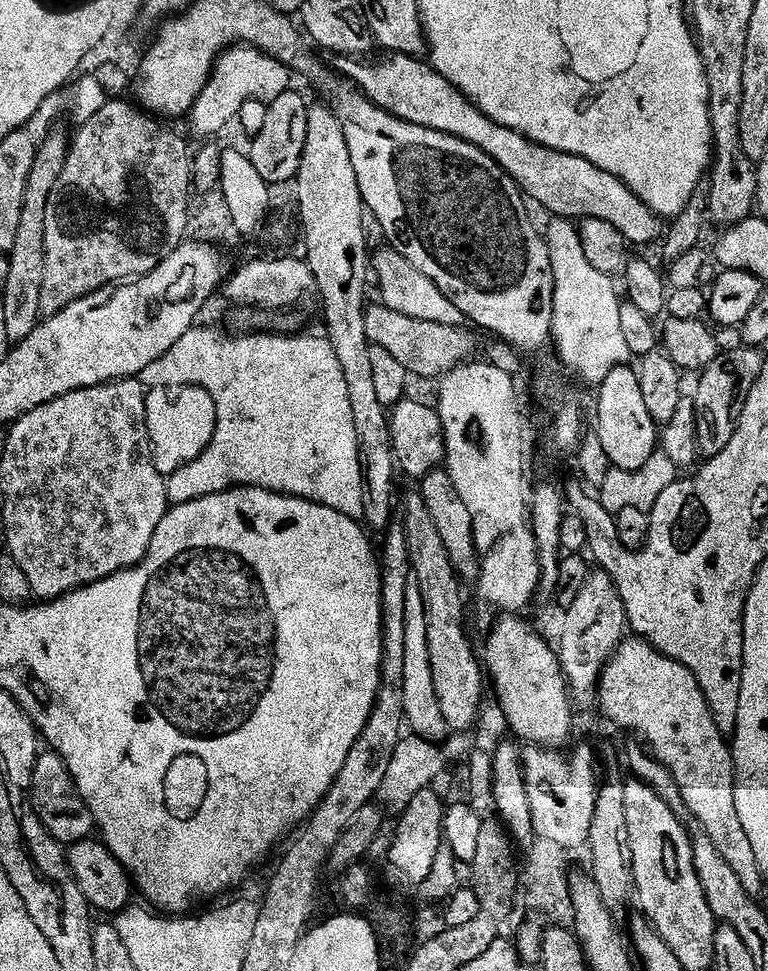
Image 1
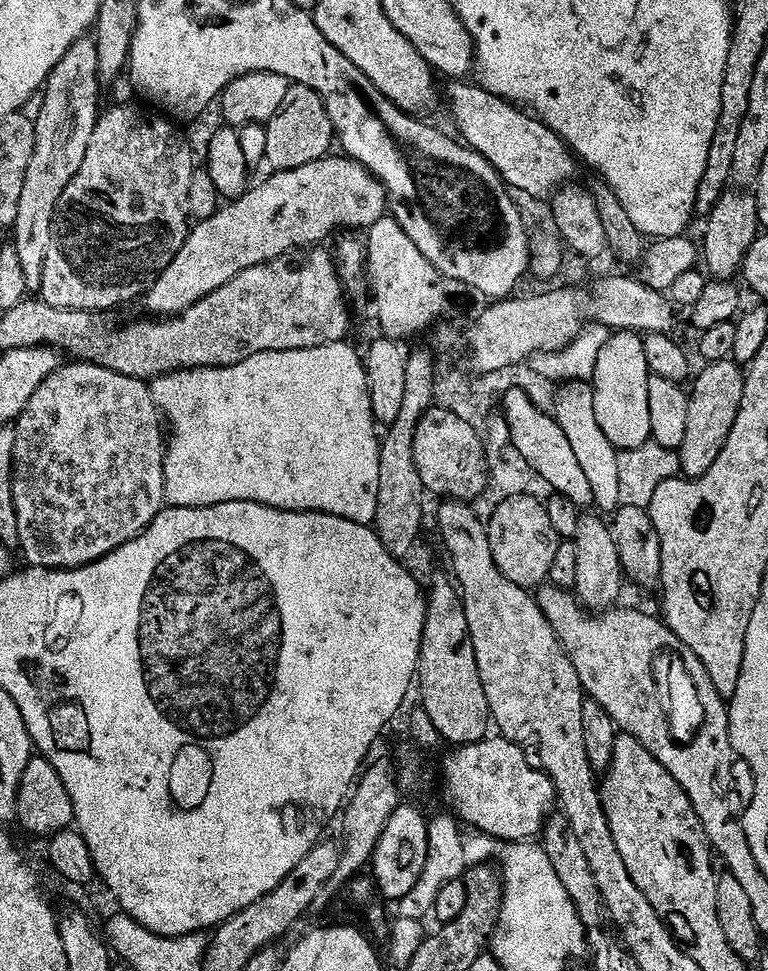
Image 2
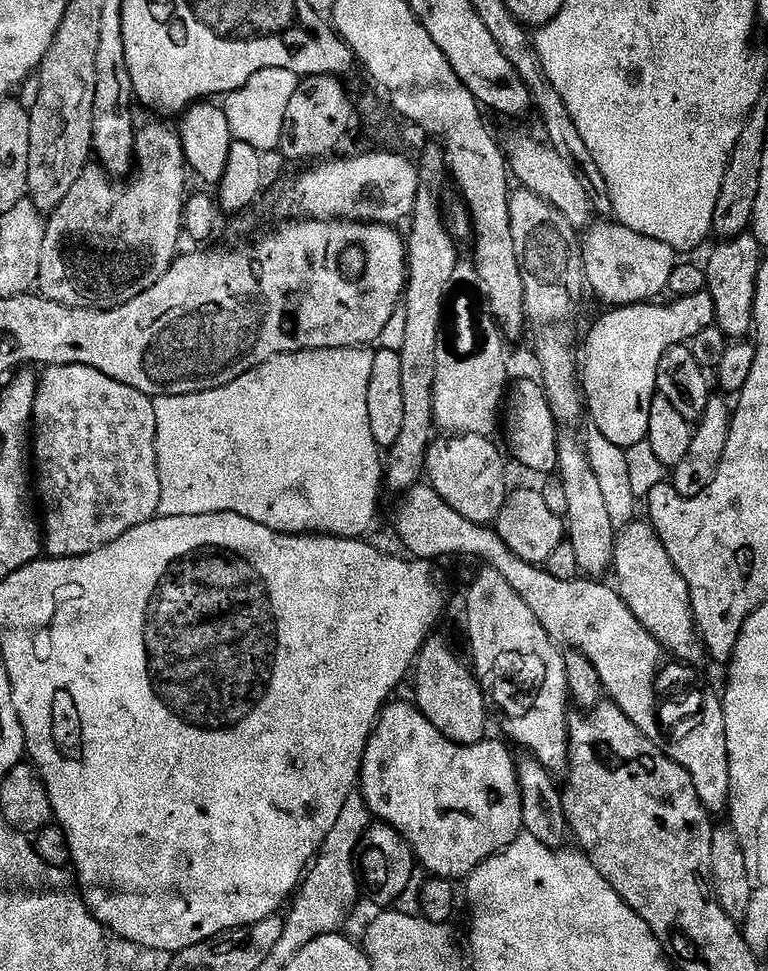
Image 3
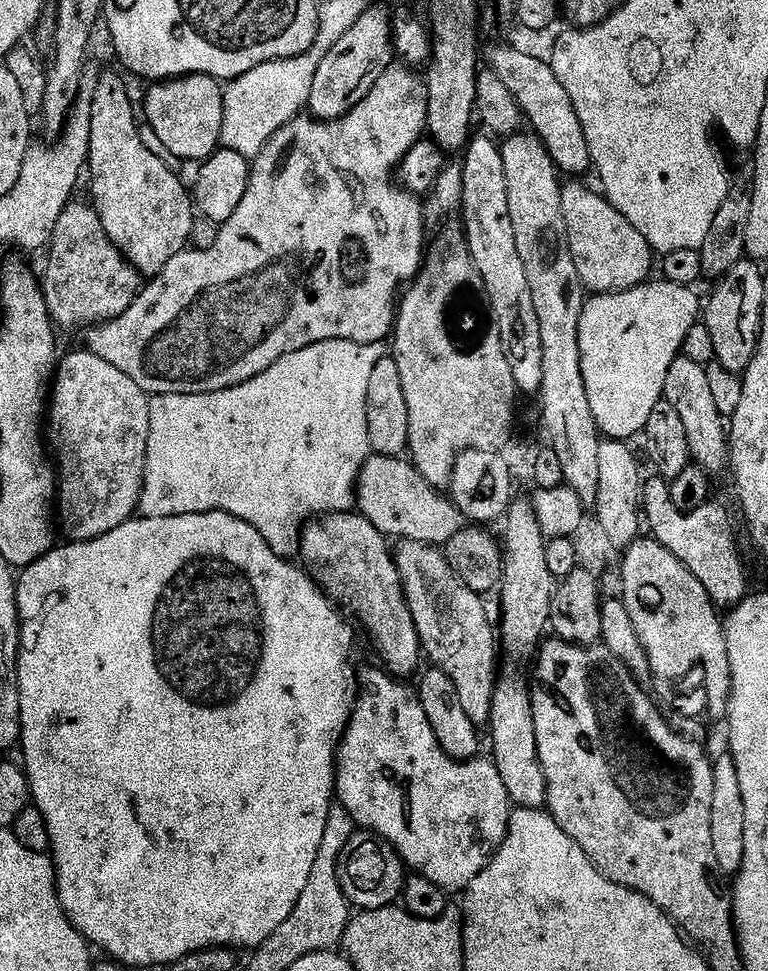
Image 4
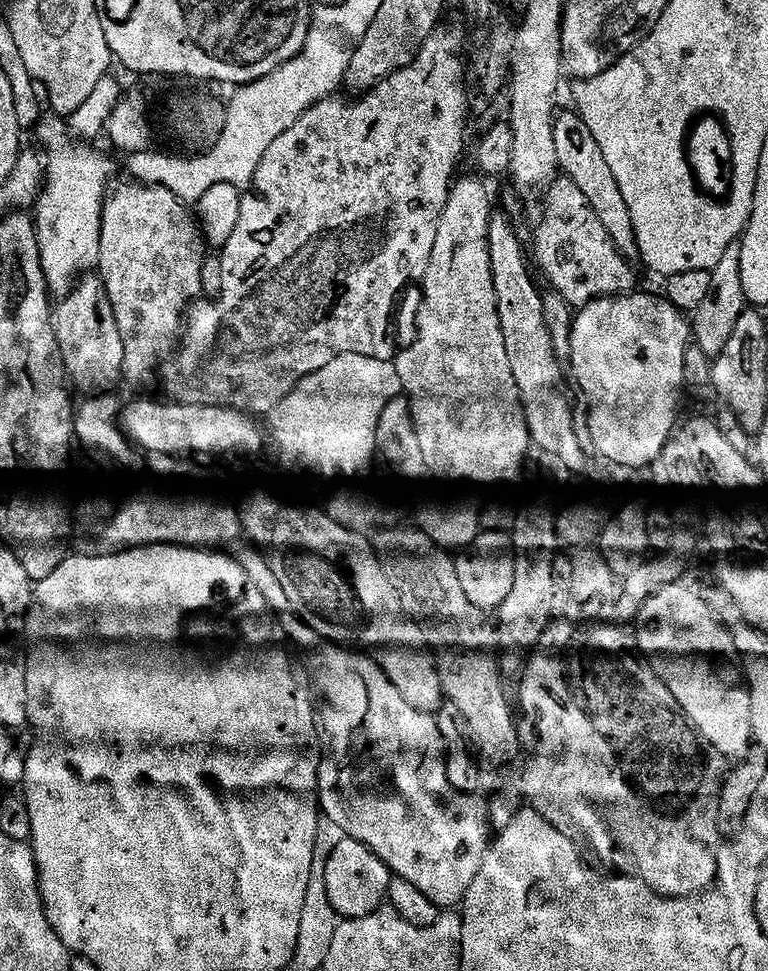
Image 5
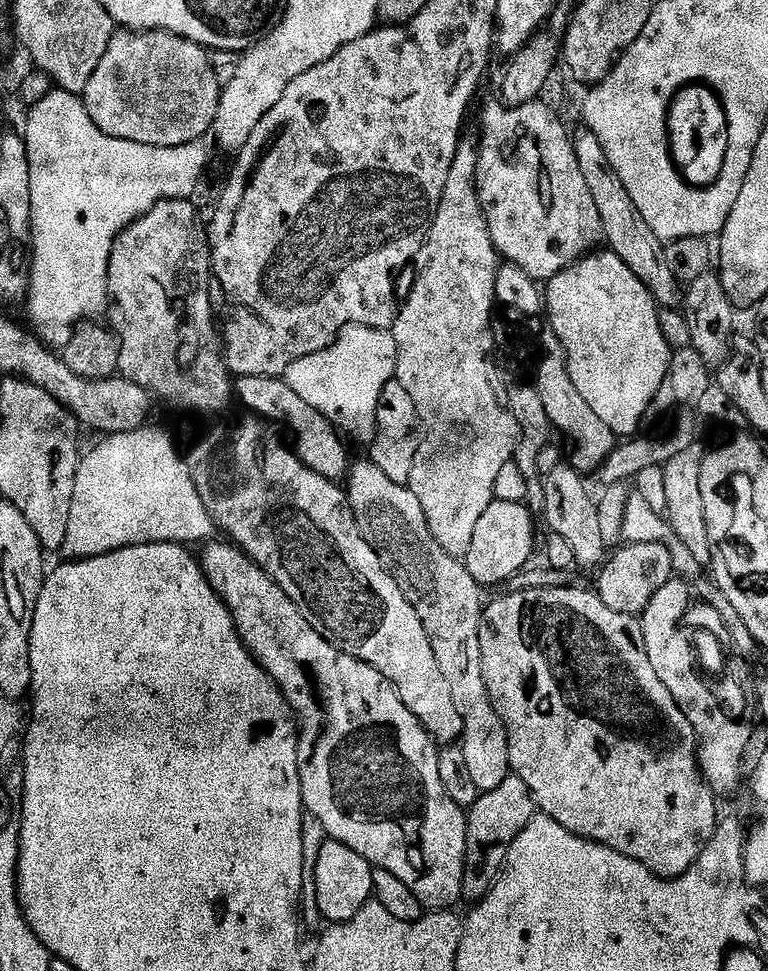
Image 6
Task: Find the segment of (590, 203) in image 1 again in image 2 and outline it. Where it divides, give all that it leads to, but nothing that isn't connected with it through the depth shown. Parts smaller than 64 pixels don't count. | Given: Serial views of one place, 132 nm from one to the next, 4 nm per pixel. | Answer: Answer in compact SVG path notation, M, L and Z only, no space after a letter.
M468 82L449 83L452 85L448 92L446 88L446 104L448 100L452 120L460 131L459 139L486 158L509 189L548 198L575 177L572 175L578 165L577 157L555 130L523 107L490 94L483 86L464 83Z

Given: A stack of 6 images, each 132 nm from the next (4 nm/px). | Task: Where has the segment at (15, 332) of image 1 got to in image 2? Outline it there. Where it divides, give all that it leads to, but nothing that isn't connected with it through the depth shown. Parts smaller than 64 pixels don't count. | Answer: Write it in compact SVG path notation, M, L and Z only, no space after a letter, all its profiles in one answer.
M81 38L66 52L62 62L54 66L42 89L44 101L40 104L40 113L34 116L34 158L30 158L30 166L26 170L26 186L22 186L22 199L18 201L18 218L14 225L14 247L29 293L40 291L42 270L46 270L46 254L50 254L58 198L62 198L62 190L66 190L74 174L78 174L86 158L86 149L90 147L90 138L94 138L96 121L102 115L100 87L98 46L95 39Z

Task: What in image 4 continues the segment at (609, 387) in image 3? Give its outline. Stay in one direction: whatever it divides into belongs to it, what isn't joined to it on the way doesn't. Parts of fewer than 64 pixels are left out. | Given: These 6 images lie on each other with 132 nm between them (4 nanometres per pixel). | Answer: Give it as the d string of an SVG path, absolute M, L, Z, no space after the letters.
M663 278L656 279L625 292L593 295L582 310L580 357L590 410L601 435L617 442L629 441L630 437L643 433L654 407L663 399L666 370L670 370L676 357L681 355L683 348L680 347L687 342L692 327L698 324L702 316L702 300L696 297L695 287L672 284Z

